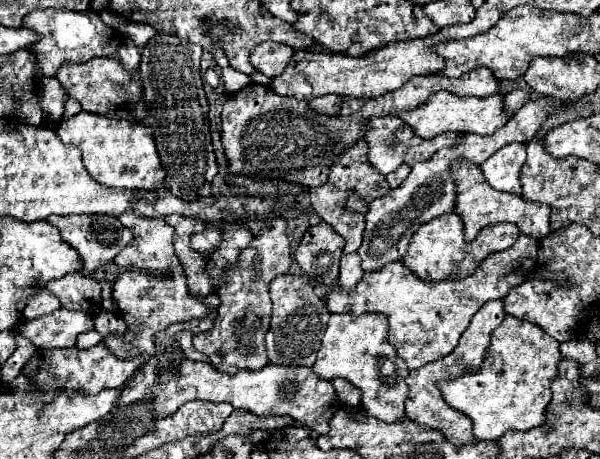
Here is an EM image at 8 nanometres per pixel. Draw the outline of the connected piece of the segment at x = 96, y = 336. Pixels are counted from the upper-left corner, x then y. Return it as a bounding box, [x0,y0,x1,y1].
[76,331,102,349]

